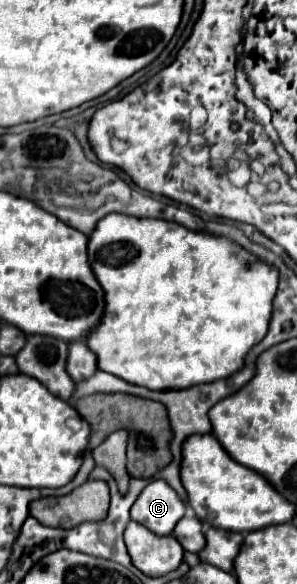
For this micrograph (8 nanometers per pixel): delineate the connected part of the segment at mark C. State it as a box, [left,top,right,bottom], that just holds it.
[130,480,186,536]

